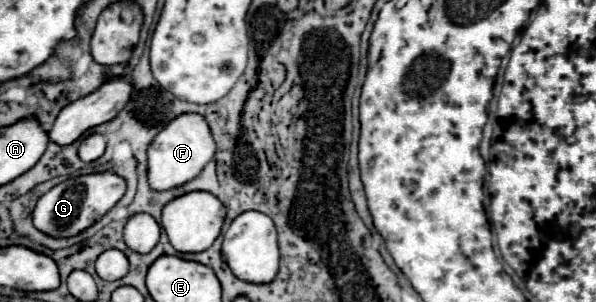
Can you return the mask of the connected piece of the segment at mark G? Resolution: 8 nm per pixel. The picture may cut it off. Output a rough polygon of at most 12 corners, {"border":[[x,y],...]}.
{"border":[[114,172],[68,178],[34,208],[34,226],[74,236],[126,192]]}

